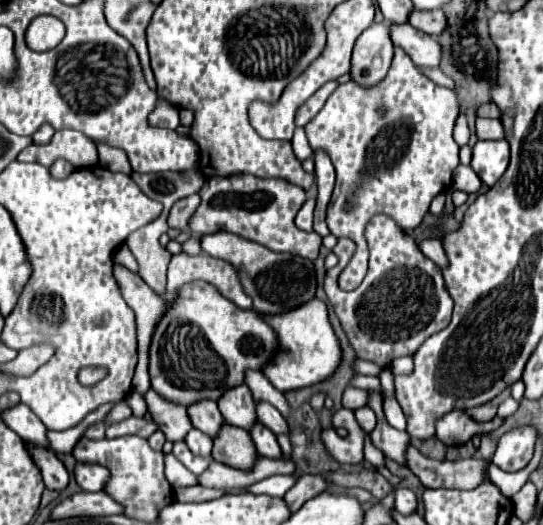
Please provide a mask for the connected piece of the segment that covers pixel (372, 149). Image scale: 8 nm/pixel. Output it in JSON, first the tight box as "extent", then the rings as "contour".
{"extent":[305,47,459,291],"contour":[[[395,47],[393,63],[379,87],[361,89],[355,83],[339,85],[325,107],[305,125],[305,133],[313,151],[325,151],[335,167],[337,181],[333,189],[331,203],[327,207],[327,225],[335,237],[349,237],[357,243],[355,255],[349,265],[339,275],[339,287],[345,291],[355,289],[367,273],[367,245],[365,245],[365,225],[377,213],[385,213],[401,223],[401,229],[415,229],[423,215],[429,211],[429,203],[437,193],[443,193],[451,185],[451,175],[459,165],[459,147],[453,141],[453,127],[459,117],[457,95],[427,79],[411,63],[409,55]]]}

